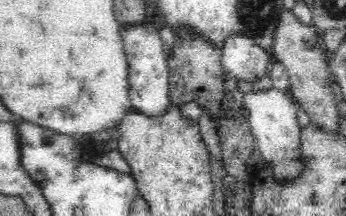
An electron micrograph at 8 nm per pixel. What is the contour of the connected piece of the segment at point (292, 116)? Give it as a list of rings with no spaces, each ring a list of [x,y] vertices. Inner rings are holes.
[[[274,87],[268,91],[250,91],[243,95],[243,102],[253,139],[258,143],[260,155],[274,168],[274,176],[289,183],[298,179],[303,170],[303,163],[299,160],[301,127],[297,119],[298,104],[294,104],[295,100],[289,93]]]

